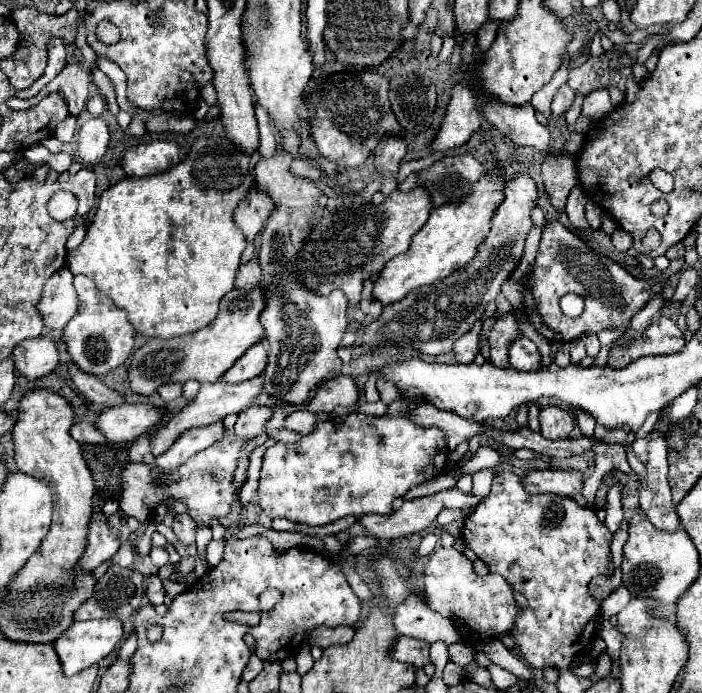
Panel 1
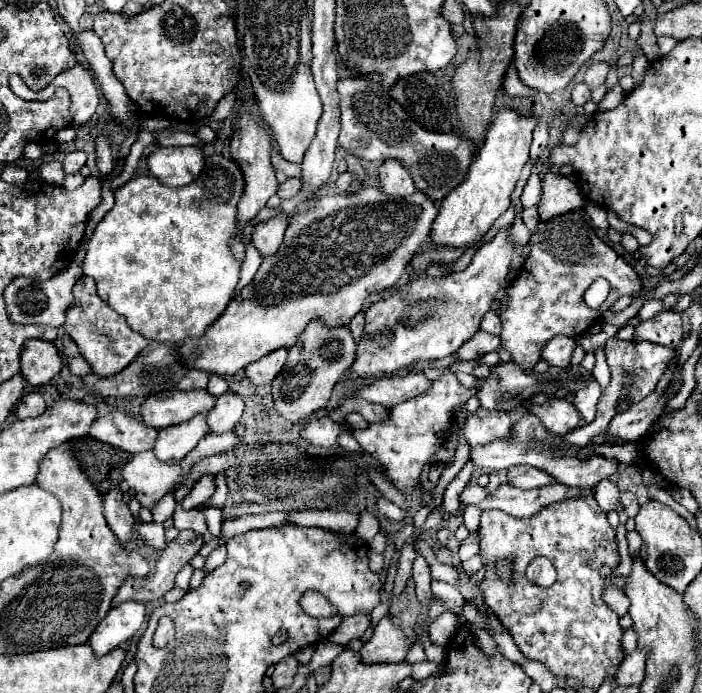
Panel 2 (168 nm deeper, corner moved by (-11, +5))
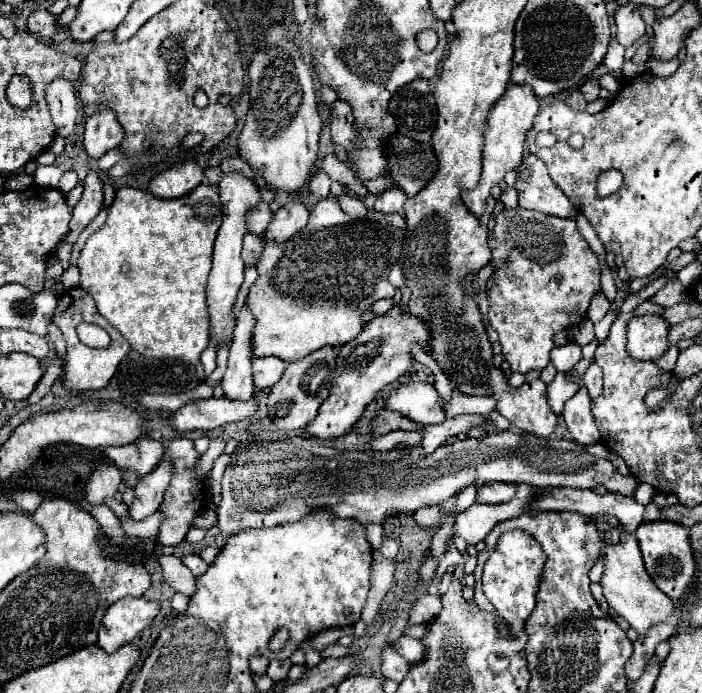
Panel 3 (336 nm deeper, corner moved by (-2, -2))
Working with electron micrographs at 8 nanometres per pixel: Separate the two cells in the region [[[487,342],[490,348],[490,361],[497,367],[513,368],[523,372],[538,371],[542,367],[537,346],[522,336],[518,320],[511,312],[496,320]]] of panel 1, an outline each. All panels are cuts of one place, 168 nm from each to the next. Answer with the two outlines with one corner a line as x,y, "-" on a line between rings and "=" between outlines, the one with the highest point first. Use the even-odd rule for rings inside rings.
511,312
500,316
493,324
487,340
490,348
490,361
497,367
510,368
508,361
509,343
520,336
522,333
518,328
516,317
=
524,336
517,337
509,343
508,361
510,368
517,371
538,371
542,367
537,346

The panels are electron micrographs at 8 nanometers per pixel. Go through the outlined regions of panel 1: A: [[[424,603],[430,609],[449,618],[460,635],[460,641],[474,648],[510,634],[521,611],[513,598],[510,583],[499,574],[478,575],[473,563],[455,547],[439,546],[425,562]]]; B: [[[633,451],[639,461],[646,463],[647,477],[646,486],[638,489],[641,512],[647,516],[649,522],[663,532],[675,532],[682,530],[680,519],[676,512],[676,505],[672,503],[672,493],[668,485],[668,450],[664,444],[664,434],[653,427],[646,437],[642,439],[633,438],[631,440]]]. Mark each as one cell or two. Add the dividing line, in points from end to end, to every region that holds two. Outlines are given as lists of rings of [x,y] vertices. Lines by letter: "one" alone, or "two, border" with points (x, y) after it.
A: one
B: two, border (657, 431), (649, 438), (646, 462)

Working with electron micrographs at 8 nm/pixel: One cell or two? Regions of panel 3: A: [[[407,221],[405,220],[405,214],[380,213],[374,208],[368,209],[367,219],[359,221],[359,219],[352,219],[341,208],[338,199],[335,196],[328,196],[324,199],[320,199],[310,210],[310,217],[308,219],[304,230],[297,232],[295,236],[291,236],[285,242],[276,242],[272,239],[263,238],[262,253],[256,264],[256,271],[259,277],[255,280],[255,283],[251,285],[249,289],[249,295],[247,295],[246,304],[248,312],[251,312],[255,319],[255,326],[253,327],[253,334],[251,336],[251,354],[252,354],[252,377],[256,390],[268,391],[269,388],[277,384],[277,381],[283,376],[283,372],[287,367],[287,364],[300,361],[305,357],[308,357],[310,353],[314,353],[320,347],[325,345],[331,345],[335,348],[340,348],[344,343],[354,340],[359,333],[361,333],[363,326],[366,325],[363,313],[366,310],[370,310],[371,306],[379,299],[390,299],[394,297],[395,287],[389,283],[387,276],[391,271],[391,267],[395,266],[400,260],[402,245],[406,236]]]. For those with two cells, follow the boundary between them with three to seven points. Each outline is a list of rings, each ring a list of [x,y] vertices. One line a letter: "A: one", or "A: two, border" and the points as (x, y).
A: two, border (252, 358), (273, 355), (278, 356), (287, 363)

